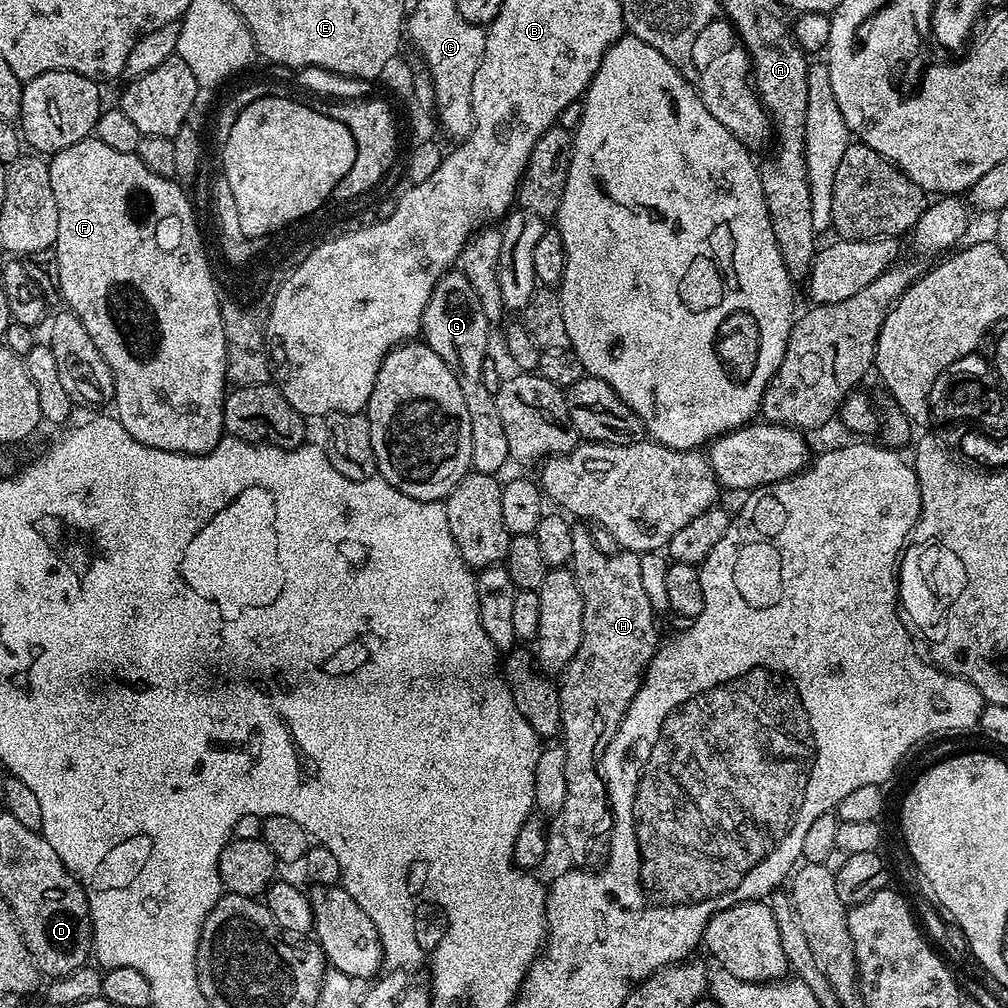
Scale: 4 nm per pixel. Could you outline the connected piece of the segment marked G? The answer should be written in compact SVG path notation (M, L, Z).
M453 270L447 272L437 283L430 296L430 302L424 311L422 325L422 340L428 347L450 366L455 380L458 381L458 390L462 390L462 398L466 398L466 414L470 414L470 458L472 459L471 471L481 472L487 476L496 476L504 468L504 463L509 463L510 446L506 443L506 430L502 426L502 418L498 414L496 397L486 390L482 378L483 360L489 355L488 328L490 321L482 314L482 304L478 302L478 294L474 294L474 286L464 277L463 272Z

